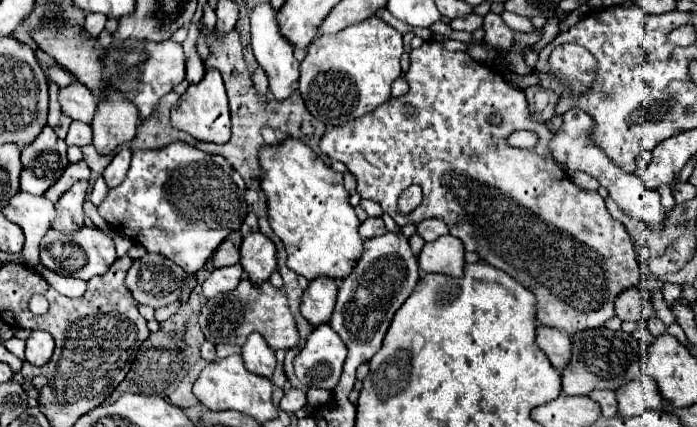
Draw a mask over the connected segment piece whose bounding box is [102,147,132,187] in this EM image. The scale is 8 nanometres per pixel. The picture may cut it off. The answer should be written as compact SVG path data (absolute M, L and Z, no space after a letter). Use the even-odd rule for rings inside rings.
M122 147L114 159L110 161L110 165L104 169L104 181L108 183L108 187L116 187L122 183L128 167L130 167L130 157L132 157L132 151L128 147Z

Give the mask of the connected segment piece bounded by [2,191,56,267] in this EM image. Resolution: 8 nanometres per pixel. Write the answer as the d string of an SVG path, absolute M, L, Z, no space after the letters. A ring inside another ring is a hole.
M16 193L8 205L2 209L2 213L16 225L22 227L26 235L26 245L23 246L22 255L26 264L35 267L40 263L39 245L46 231L52 227L52 221L56 219L54 203L50 203L46 197L34 197L30 193Z

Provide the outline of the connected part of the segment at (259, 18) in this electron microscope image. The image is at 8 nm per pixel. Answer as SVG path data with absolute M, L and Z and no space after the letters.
M260 3L254 7L250 15L250 45L258 65L268 73L270 91L276 99L286 99L294 91L294 83L298 81L298 61L294 57L294 45L280 33L276 11L268 3Z

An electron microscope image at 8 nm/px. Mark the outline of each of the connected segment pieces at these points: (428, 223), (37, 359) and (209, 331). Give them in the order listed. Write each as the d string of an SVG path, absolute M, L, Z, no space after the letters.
M424 219L416 227L418 227L418 233L424 237L424 241L434 241L440 235L448 233L448 227L440 219Z
M32 331L26 341L26 361L32 365L46 365L54 353L54 339L48 331Z
M242 279L234 291L216 295L216 299L206 301L200 313L200 327L208 341L212 343L234 343L244 345L252 331L258 331L272 349L292 349L298 345L300 335L296 329L296 319L288 307L288 297L276 289L270 281L260 287L252 285L250 279Z

